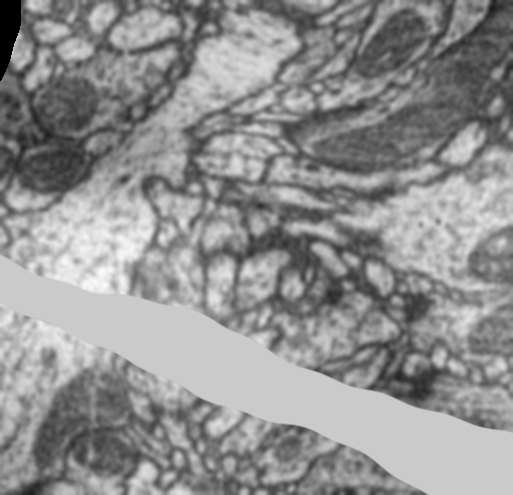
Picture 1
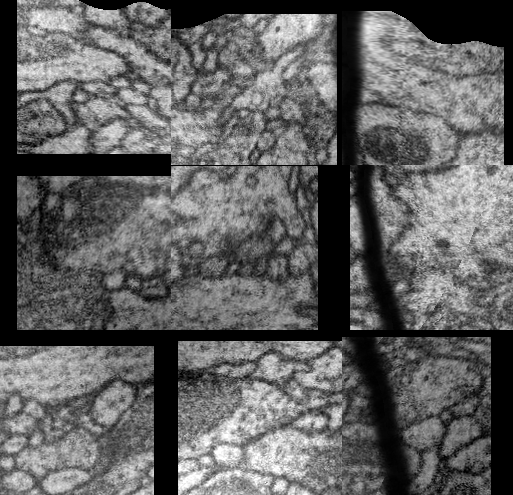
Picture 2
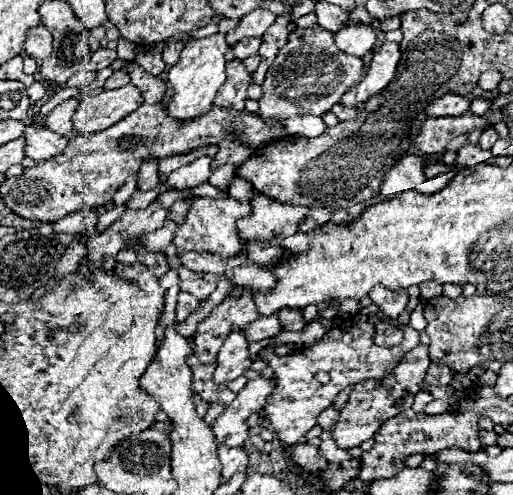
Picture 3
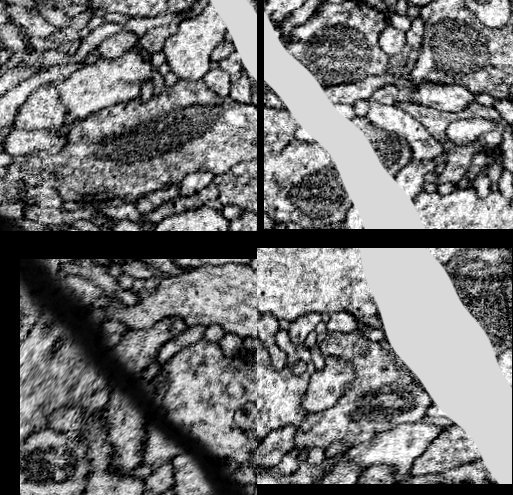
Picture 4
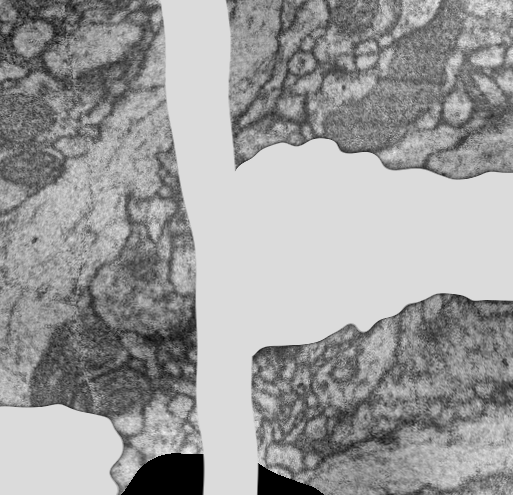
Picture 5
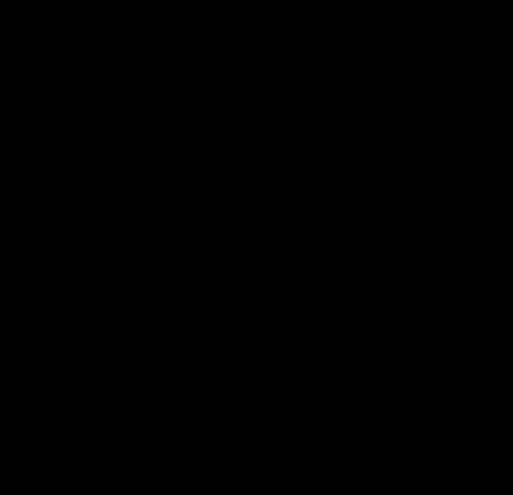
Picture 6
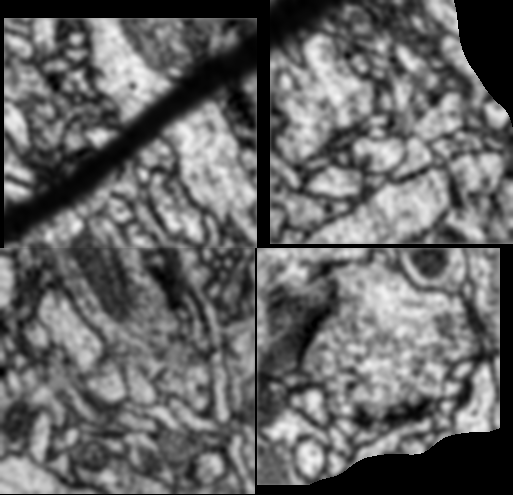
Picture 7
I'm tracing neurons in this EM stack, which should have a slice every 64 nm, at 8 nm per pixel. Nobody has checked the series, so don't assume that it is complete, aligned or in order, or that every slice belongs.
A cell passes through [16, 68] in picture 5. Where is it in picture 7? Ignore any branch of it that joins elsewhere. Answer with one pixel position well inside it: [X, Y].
[140, 389]

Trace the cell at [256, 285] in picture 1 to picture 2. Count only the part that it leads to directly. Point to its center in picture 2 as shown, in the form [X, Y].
[299, 260]

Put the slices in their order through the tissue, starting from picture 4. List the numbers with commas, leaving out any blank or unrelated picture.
4, 7, 2, 3, 1, 5

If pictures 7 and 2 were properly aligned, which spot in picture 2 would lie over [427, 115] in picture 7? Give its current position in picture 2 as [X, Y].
[325, 103]

